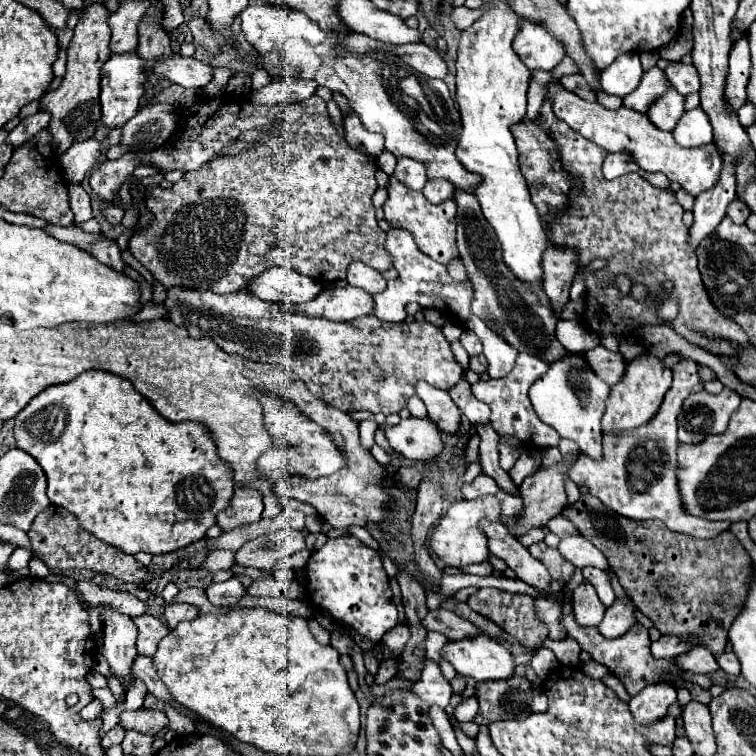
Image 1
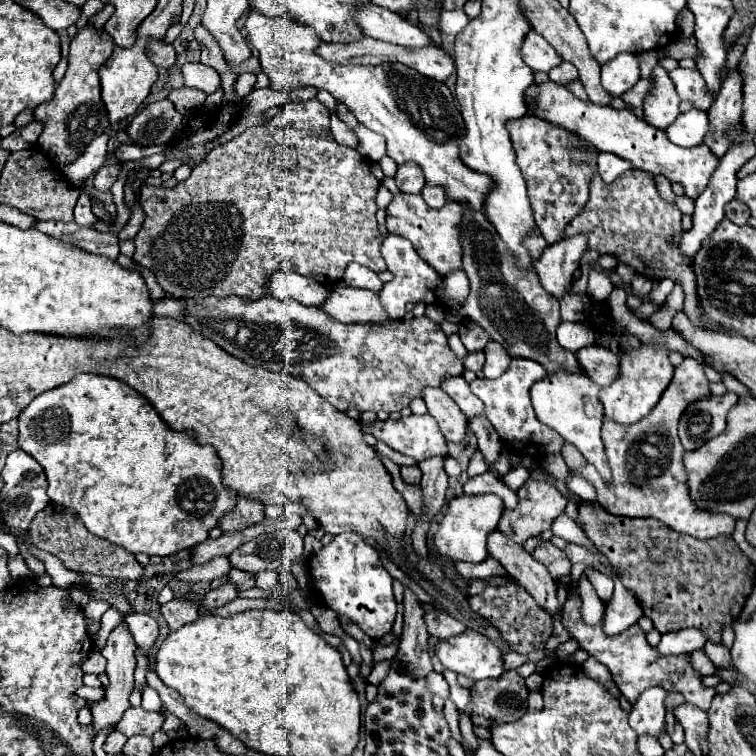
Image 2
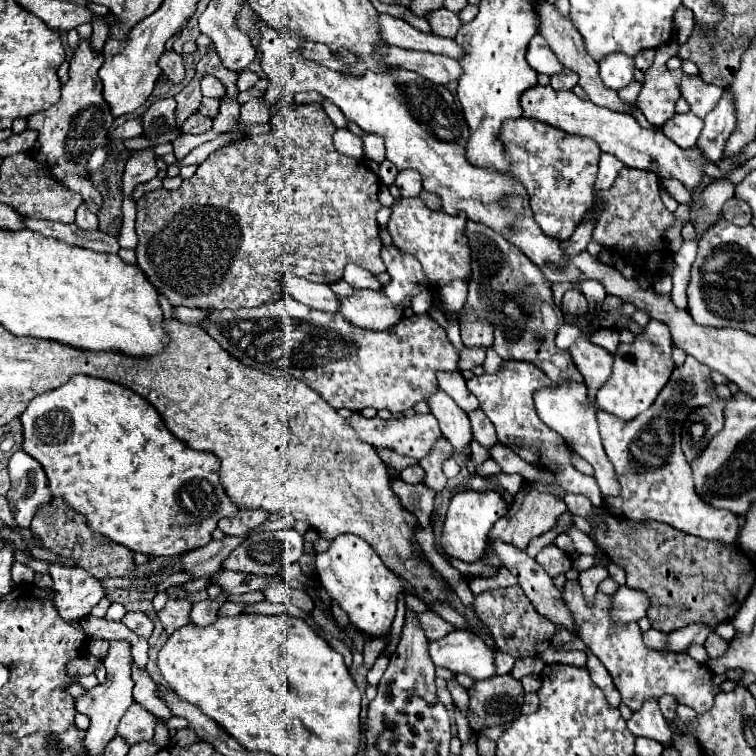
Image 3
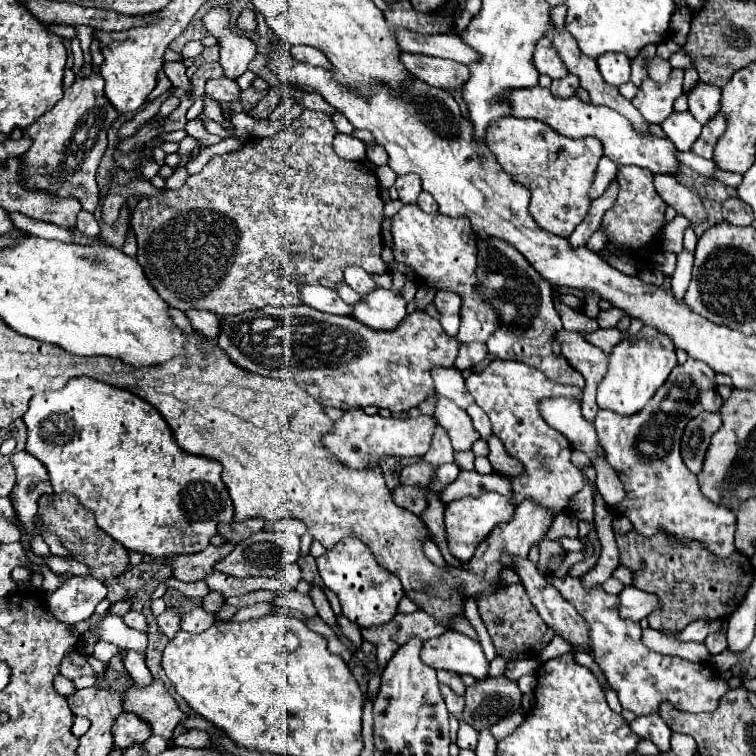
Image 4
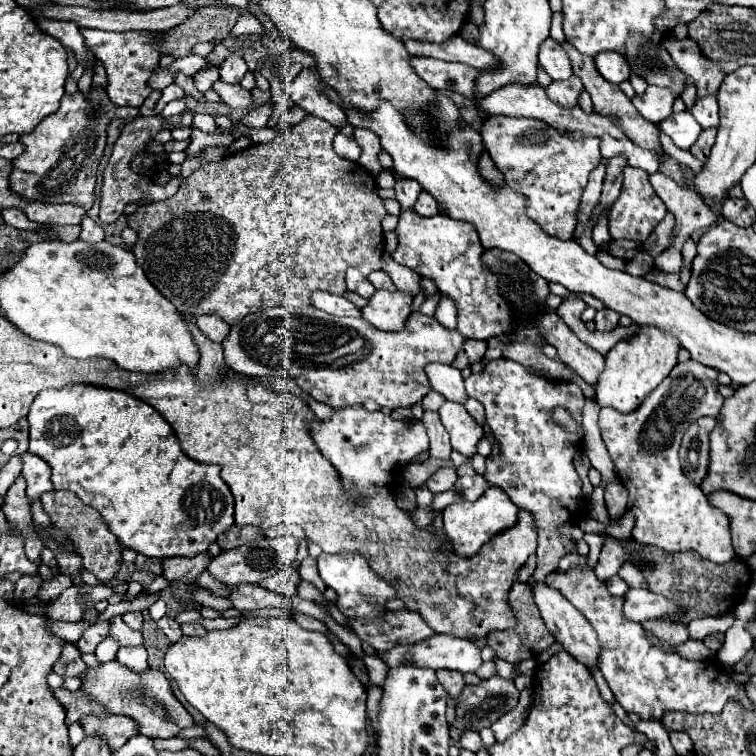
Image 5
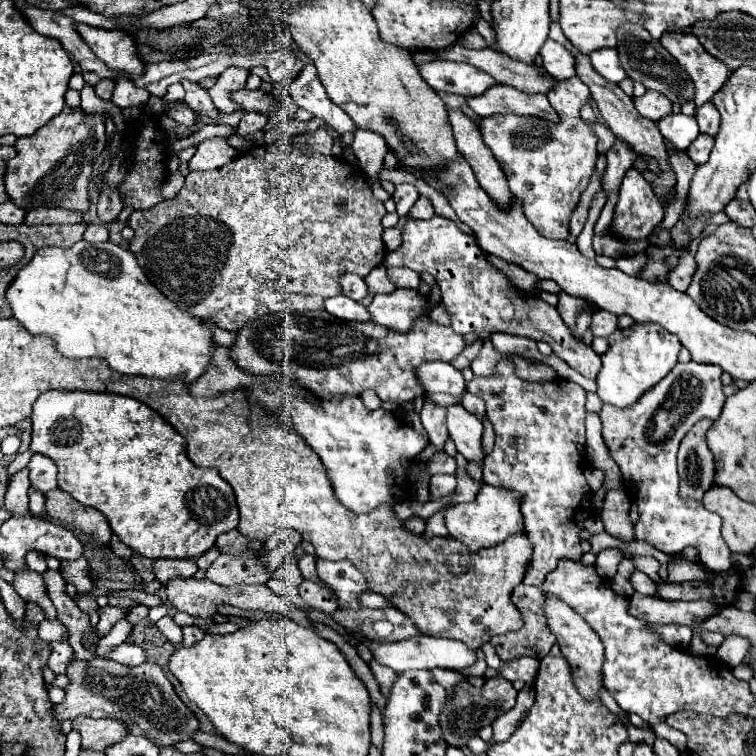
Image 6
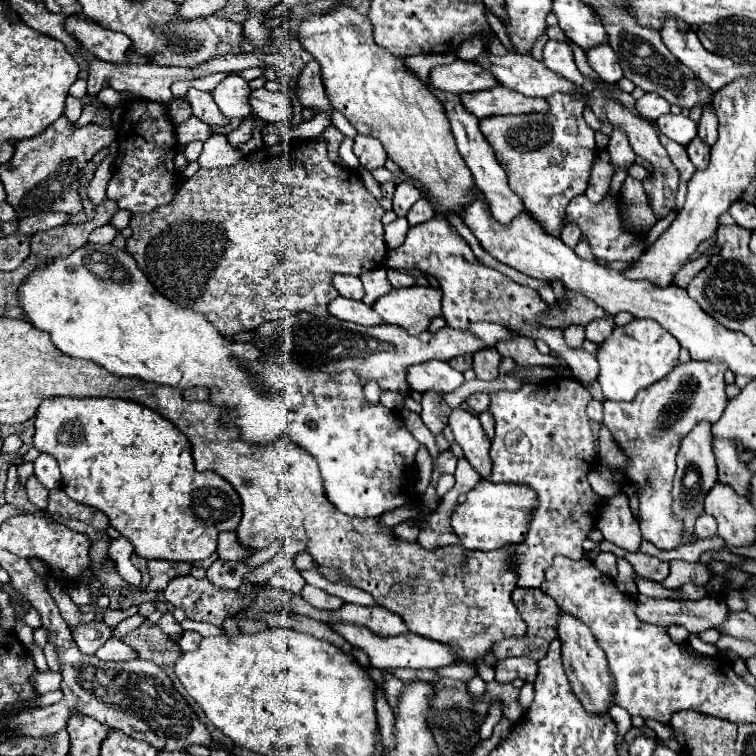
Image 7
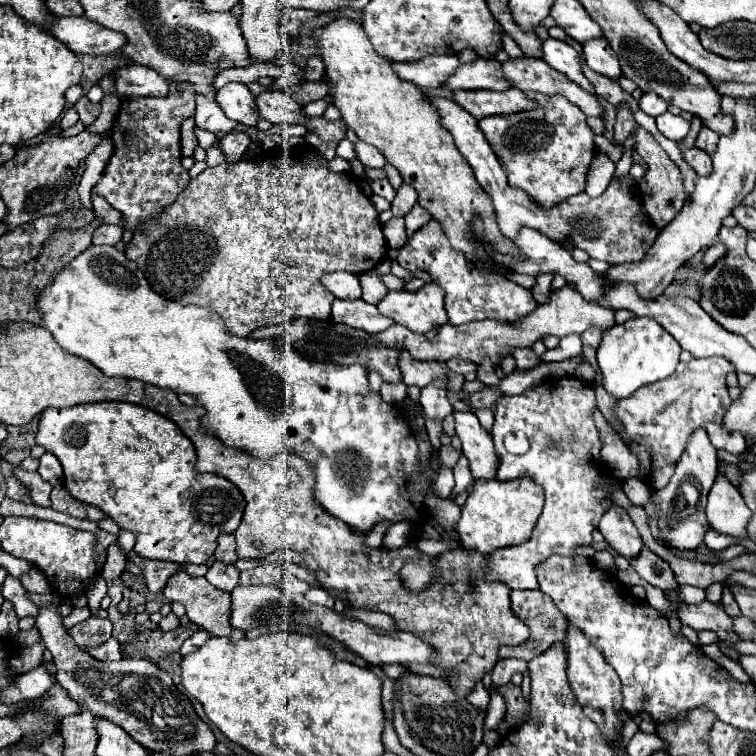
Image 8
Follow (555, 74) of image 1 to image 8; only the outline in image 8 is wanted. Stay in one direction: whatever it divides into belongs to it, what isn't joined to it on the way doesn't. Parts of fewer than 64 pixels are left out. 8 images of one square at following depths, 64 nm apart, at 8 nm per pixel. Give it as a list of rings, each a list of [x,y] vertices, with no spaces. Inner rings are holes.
[[[526,94],[536,102],[534,110],[488,116],[478,122],[480,132],[486,134],[498,162],[504,166],[508,184],[526,190],[532,200],[544,210],[558,200],[580,194],[586,188],[586,172],[594,158],[594,132],[586,124],[586,116],[564,96]]]

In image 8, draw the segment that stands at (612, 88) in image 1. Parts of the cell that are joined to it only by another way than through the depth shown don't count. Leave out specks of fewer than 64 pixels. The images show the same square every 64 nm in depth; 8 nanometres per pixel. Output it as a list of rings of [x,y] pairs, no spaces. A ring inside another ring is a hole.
[[[592,38],[592,42],[582,44],[582,56],[588,68],[594,72],[600,72],[608,78],[620,78],[620,64],[614,54],[614,50],[608,46],[608,40],[602,38]]]

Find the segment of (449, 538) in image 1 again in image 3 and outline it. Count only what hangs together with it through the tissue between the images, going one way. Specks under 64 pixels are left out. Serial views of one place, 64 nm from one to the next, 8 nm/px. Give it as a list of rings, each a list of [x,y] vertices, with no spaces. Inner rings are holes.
[[[458,492],[452,496],[450,508],[446,512],[446,522],[440,538],[440,546],[446,556],[464,560],[464,562],[476,562],[480,560],[480,554],[486,546],[486,536],[494,522],[502,518],[508,512],[506,500],[498,492]],[[464,506],[464,508],[462,508]]]

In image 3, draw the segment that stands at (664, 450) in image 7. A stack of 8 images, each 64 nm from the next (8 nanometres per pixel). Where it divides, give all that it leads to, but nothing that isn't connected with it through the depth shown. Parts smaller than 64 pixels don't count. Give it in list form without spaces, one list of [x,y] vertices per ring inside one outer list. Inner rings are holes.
[[[688,356],[682,366],[674,368],[672,378],[664,386],[664,390],[660,390],[656,402],[644,414],[638,414],[638,418],[634,418],[632,422],[620,422],[620,418],[616,418],[614,414],[608,414],[604,410],[598,412],[598,428],[600,428],[602,446],[606,450],[608,460],[614,464],[618,482],[622,486],[620,496],[604,498],[604,508],[610,514],[614,514],[616,518],[638,520],[638,522],[656,520],[656,522],[664,522],[676,530],[698,536],[702,540],[714,540],[714,542],[726,544],[726,546],[734,544],[736,534],[738,534],[738,516],[732,514],[730,510],[720,510],[720,508],[708,506],[696,494],[696,488],[692,482],[692,468],[680,450],[680,432],[682,432],[684,418],[700,406],[710,406],[710,402],[714,402],[718,396],[714,388],[716,388],[716,384],[712,382],[712,370],[708,370],[708,366],[700,364],[696,358]]]

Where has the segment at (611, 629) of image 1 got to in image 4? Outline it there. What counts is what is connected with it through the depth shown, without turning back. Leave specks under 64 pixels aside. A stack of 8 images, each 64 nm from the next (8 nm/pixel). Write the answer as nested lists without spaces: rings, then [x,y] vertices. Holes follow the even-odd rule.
[[[626,586],[618,598],[620,598],[620,616],[632,622],[640,622],[648,618],[660,606],[656,596],[638,590],[634,586]]]

